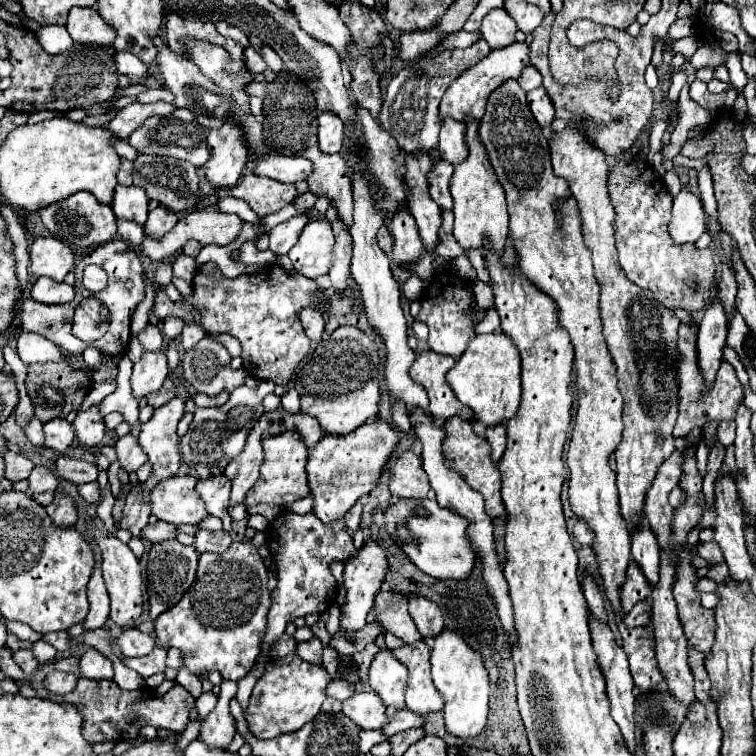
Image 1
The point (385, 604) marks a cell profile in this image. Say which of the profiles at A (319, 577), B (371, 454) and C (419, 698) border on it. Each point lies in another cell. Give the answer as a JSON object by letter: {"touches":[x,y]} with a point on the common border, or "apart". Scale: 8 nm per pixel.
{"A":"apart","B":"apart","C":{"touches":[415,642]}}

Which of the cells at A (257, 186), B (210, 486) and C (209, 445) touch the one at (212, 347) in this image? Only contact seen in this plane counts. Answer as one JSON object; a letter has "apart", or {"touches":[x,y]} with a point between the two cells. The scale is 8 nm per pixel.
{"A":"apart","B":"apart","C":{"touches":[236,387]}}

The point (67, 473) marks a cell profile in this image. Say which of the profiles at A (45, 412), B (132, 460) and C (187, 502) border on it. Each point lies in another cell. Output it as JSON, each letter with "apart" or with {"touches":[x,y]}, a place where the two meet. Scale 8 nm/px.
{"A":"apart","B":"apart","C":"apart"}

